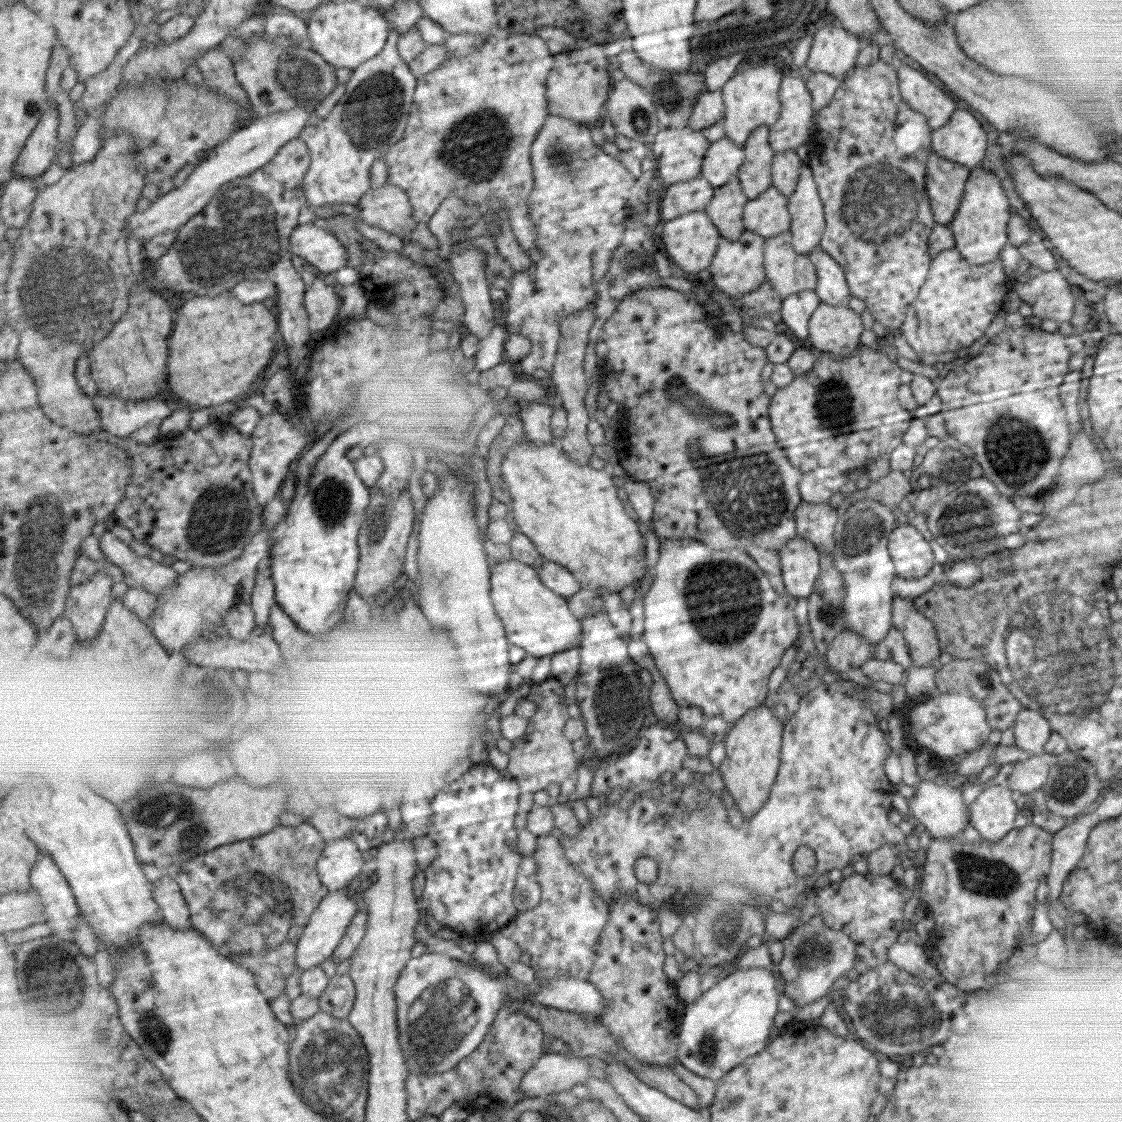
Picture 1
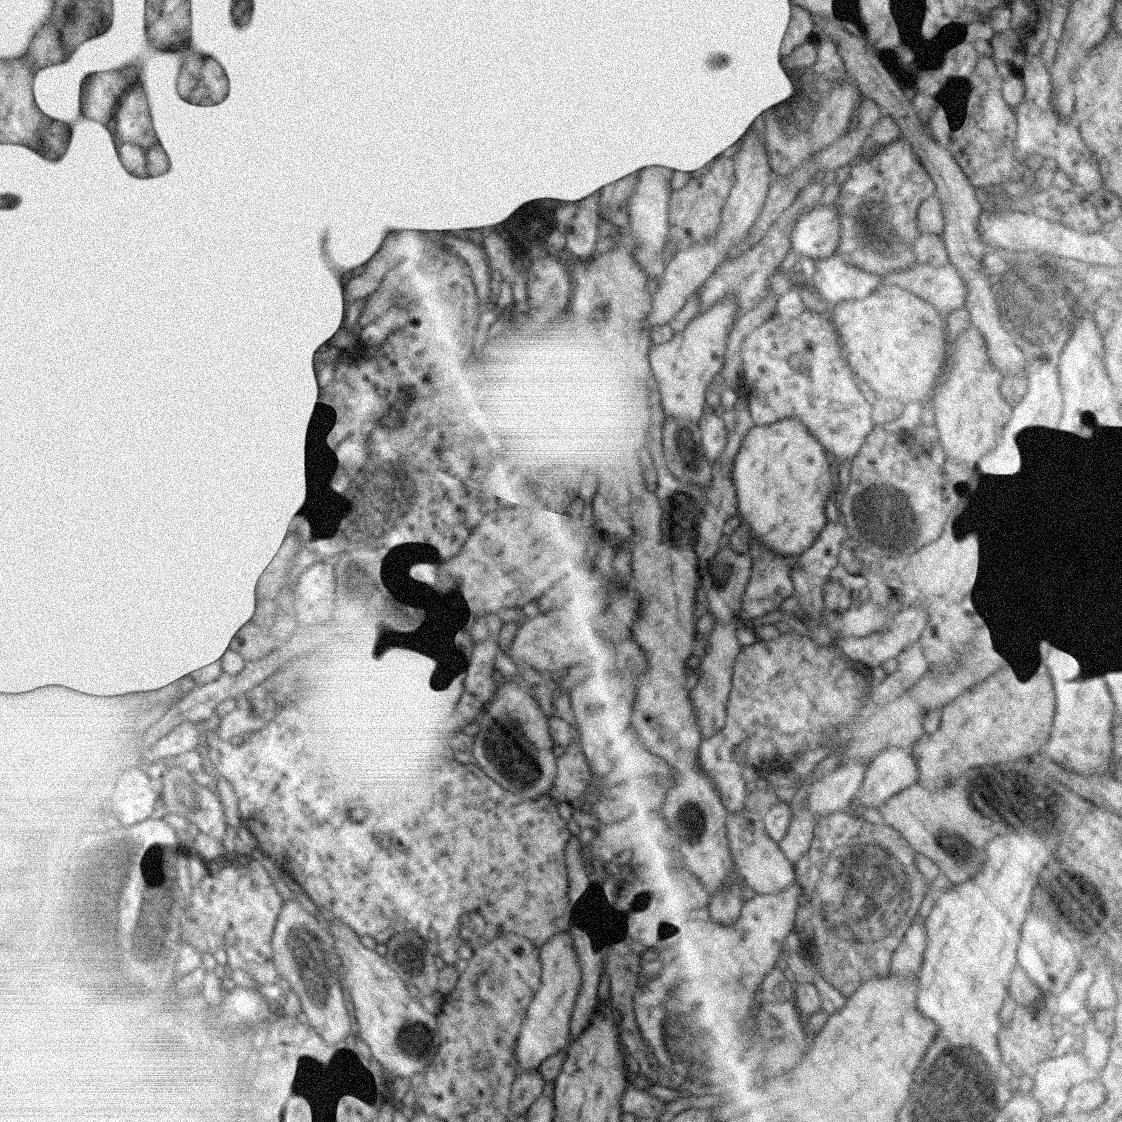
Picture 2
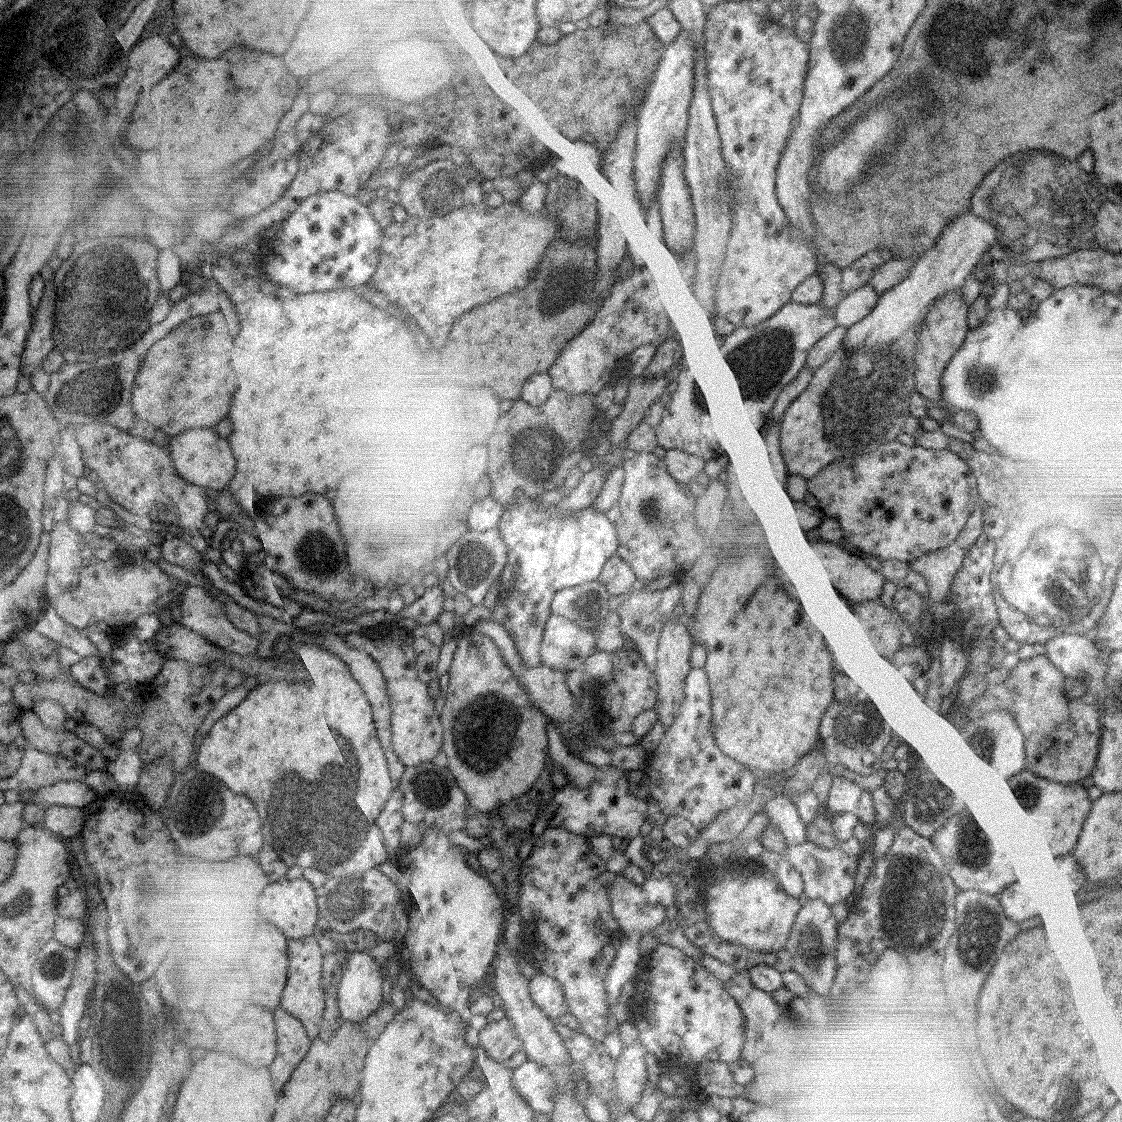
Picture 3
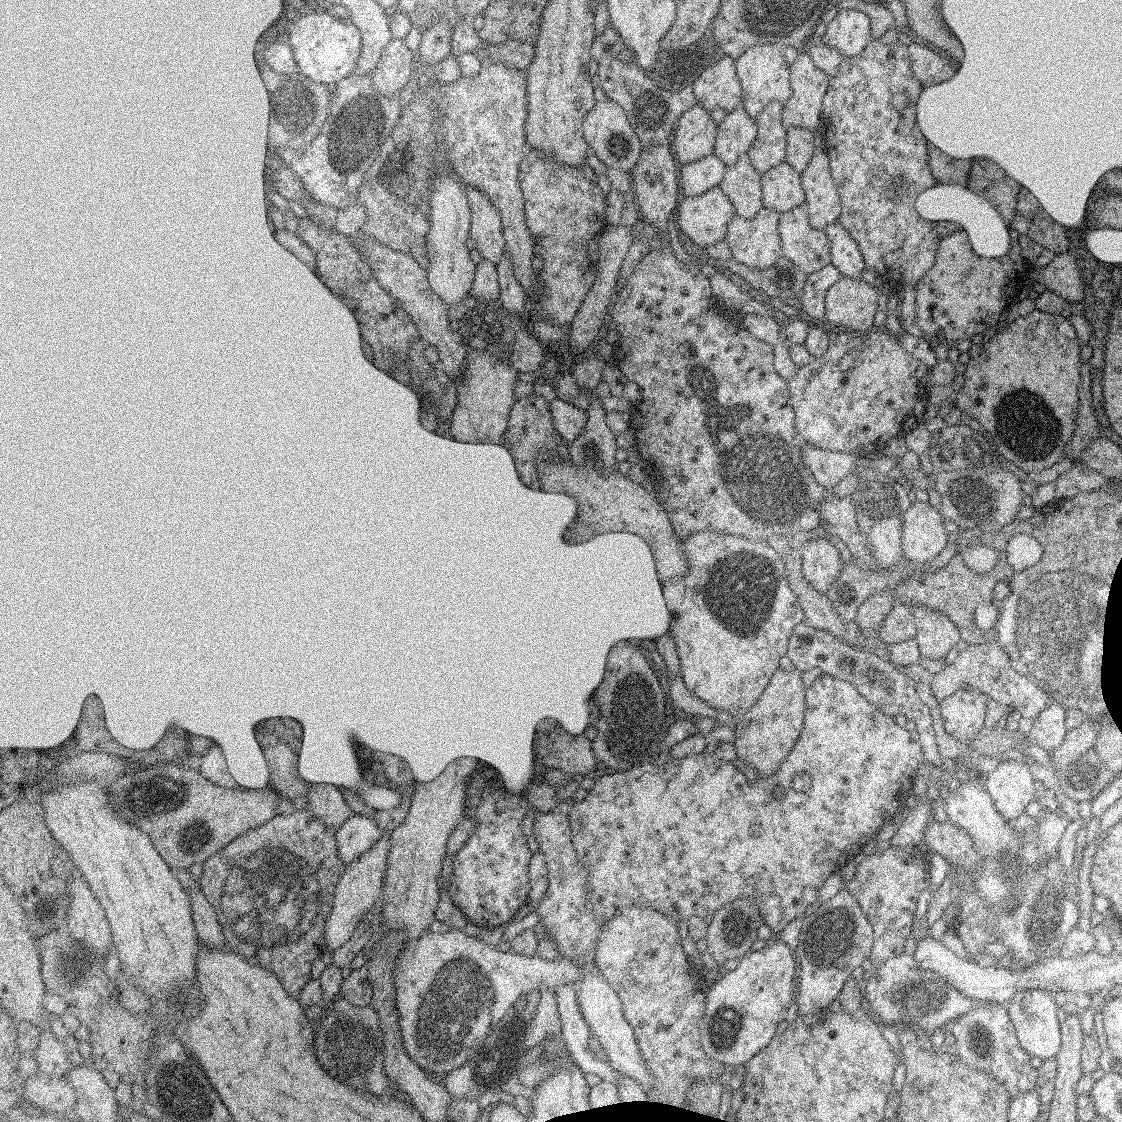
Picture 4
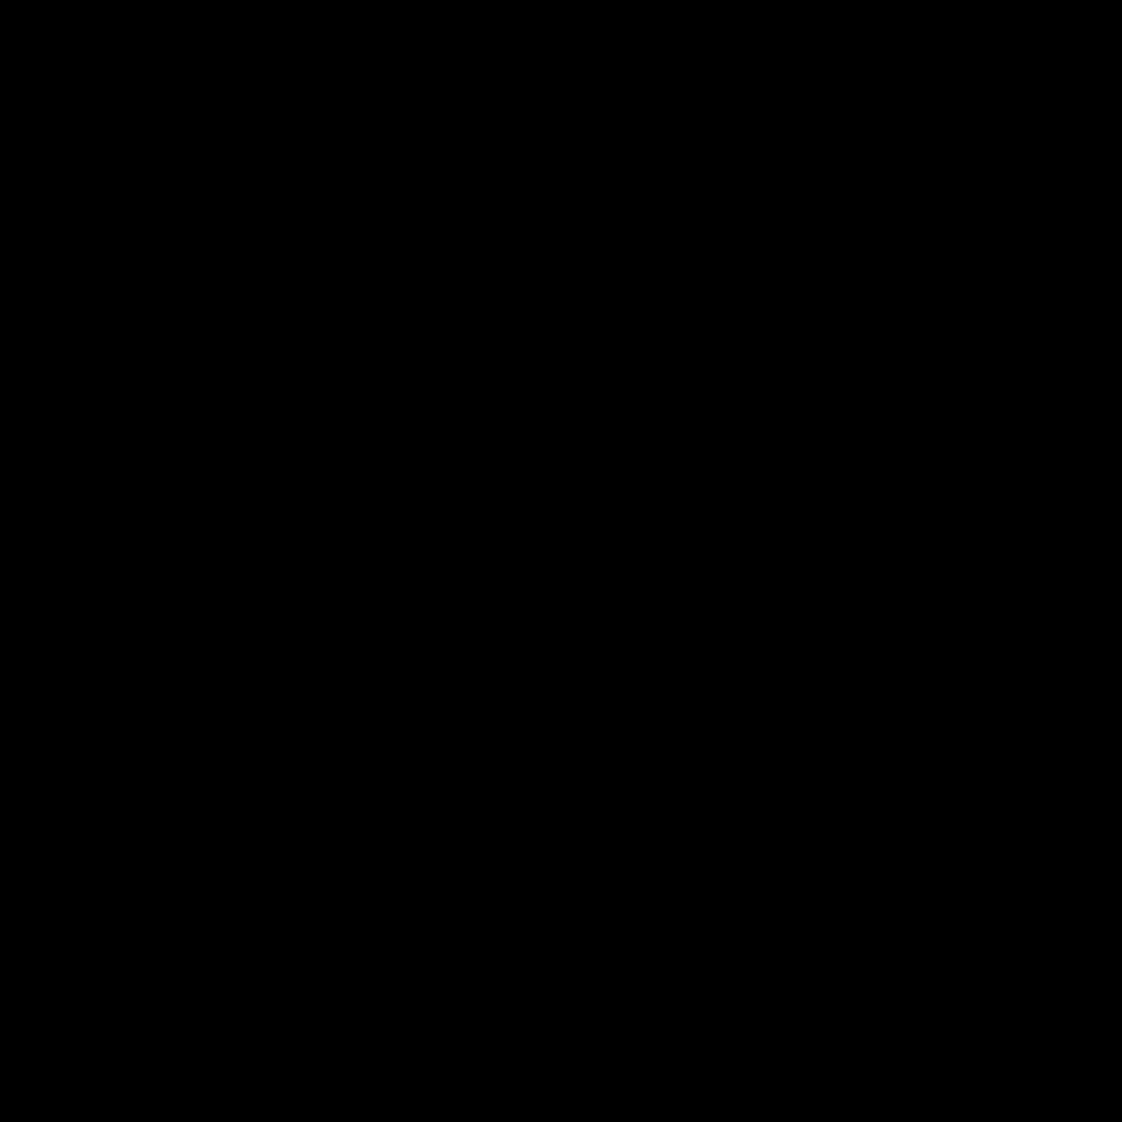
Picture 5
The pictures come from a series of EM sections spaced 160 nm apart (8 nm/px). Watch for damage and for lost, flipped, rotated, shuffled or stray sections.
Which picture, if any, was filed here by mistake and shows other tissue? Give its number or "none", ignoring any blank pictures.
3

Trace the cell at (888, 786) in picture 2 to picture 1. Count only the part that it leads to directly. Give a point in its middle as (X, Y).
(204, 770)

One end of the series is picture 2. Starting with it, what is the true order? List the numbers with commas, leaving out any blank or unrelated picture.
2, 4, 1

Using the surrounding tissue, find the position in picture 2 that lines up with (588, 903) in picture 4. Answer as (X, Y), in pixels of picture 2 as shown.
(555, 920)

